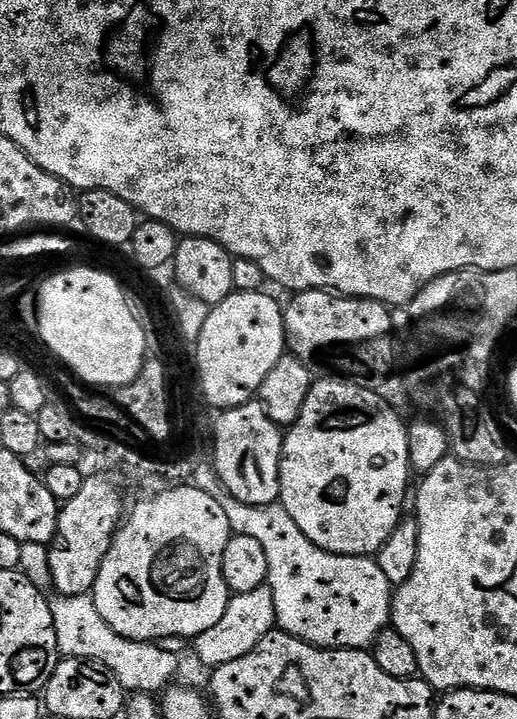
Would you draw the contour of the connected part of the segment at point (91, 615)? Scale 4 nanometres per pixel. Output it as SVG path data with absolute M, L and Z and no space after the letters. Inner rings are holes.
M90 594L61 595L49 604L54 614L55 630L61 655L66 658L95 660L115 674L125 691L132 694L156 694L167 689L180 668L176 653L151 641L130 640L120 635L98 612Z

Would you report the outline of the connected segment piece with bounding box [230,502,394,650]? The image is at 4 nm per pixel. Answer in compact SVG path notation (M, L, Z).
M236 502L233 505L230 508L233 533L258 538L258 542L262 542L266 549L270 562L268 584L274 594L279 631L305 640L315 648L371 649L389 627L394 603L394 585L383 573L379 559L371 556L339 556L318 547L302 532L283 503L254 506Z

